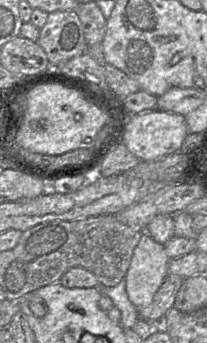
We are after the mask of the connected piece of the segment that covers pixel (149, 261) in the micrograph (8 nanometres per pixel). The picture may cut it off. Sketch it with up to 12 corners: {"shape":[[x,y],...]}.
{"shape":[[142,231],[125,275],[141,317],[166,279],[165,246]]}

